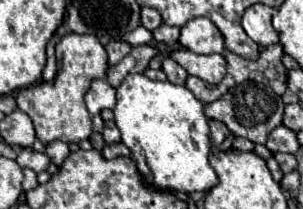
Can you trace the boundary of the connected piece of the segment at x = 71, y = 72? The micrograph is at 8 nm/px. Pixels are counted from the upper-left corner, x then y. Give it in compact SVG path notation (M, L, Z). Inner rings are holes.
M68 32L56 44L56 60L58 60L56 78L52 82L42 82L20 90L16 102L18 108L26 112L34 122L36 138L42 144L50 144L52 140L80 142L90 138L92 134L92 120L88 110L84 110L84 94L90 90L92 80L106 78L108 52L94 34Z

